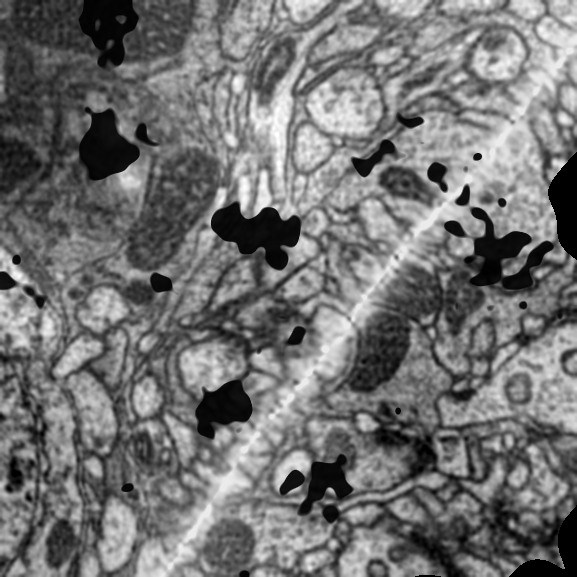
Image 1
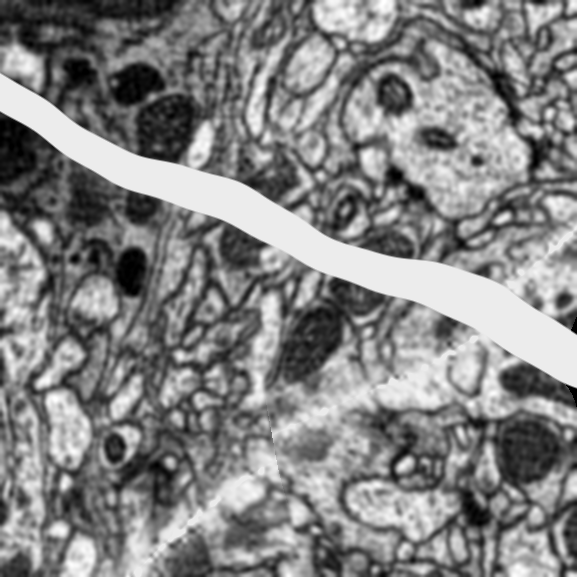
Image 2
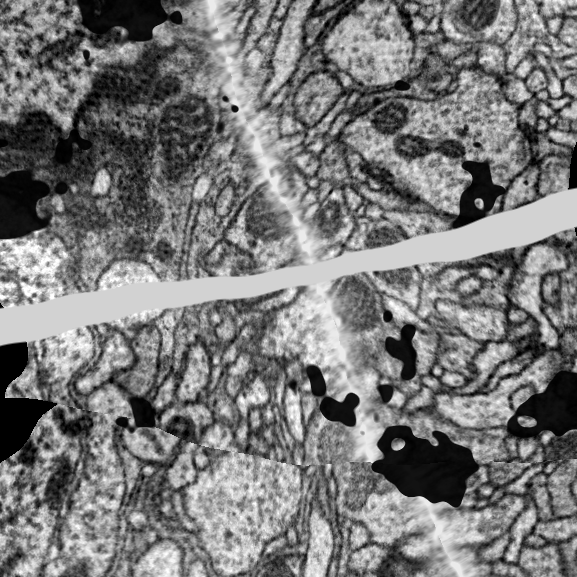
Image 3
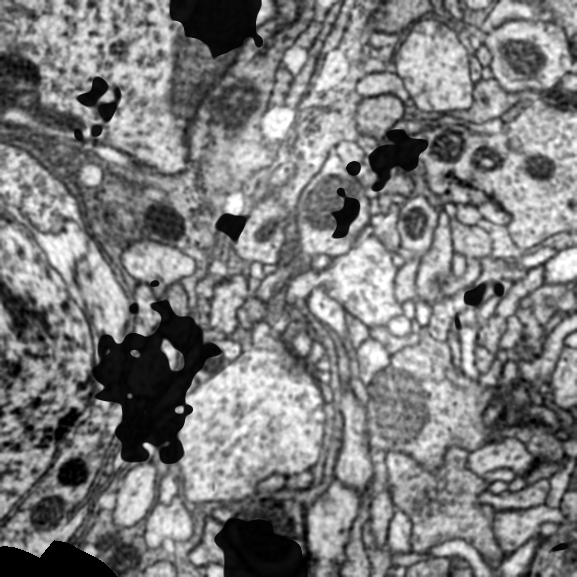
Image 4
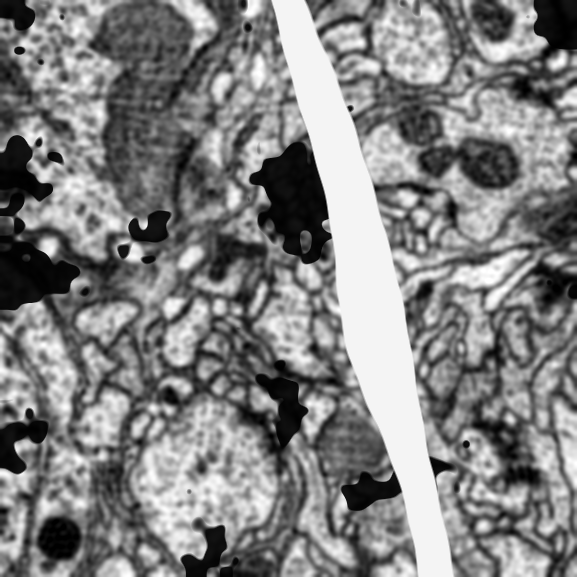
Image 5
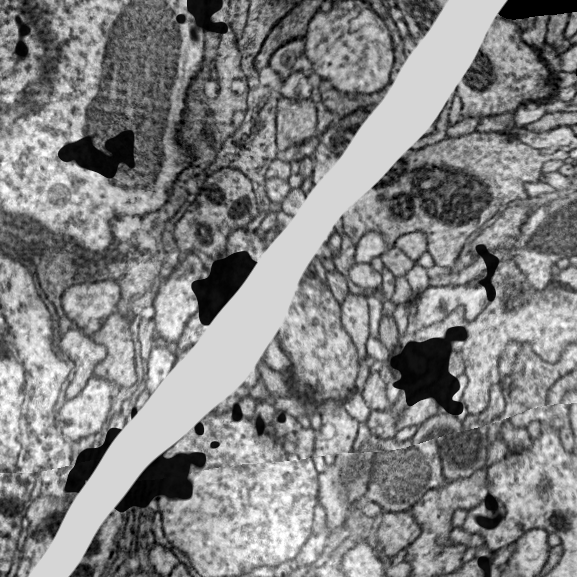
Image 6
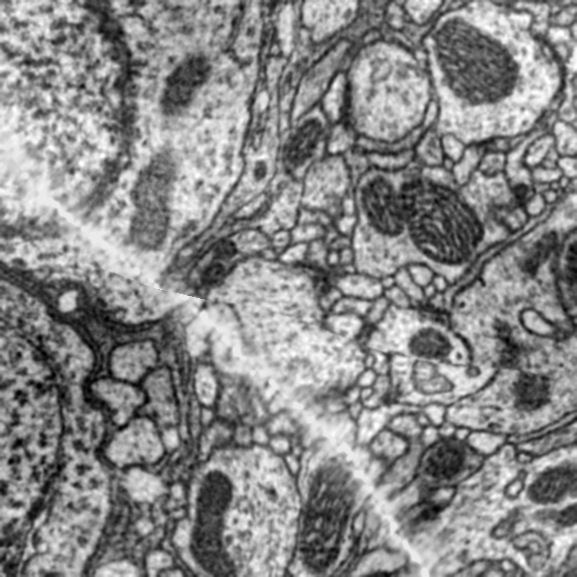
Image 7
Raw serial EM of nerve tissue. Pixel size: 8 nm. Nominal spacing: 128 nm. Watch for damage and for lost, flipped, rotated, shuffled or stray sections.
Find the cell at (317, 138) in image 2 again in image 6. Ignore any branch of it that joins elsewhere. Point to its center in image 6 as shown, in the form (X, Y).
(276, 191)

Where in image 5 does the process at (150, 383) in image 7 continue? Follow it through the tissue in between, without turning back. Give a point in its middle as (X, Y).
(130, 377)

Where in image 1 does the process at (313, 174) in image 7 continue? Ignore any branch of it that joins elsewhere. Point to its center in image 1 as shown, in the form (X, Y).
(310, 149)

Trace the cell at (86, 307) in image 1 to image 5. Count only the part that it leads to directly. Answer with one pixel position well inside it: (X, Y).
(104, 321)

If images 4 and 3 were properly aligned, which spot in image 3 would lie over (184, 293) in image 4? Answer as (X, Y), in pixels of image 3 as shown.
(154, 342)

